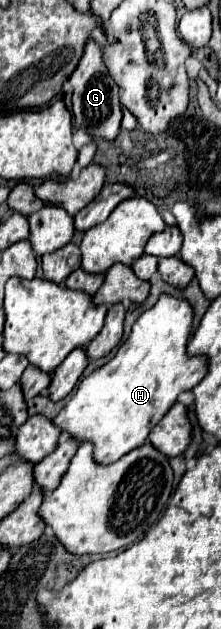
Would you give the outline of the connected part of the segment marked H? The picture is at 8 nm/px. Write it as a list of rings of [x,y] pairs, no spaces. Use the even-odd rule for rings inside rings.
[[[161,295],[157,305],[135,321],[129,339],[115,357],[79,383],[53,425],[75,441],[93,443],[93,461],[101,465],[115,463],[125,453],[141,447],[147,441],[149,427],[161,421],[161,415],[177,401],[179,393],[193,389],[205,377],[205,359],[187,355],[191,323],[189,303]]]

